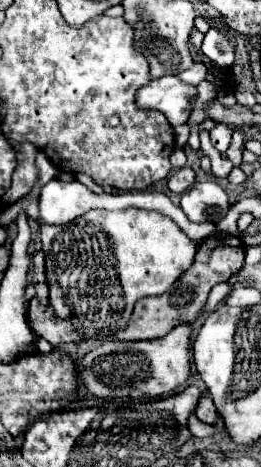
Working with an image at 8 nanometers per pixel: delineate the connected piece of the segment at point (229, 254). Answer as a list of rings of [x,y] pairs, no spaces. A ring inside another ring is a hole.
[[[217,236],[217,240],[219,240],[219,246],[211,248],[211,250],[205,250],[203,246],[199,246],[191,268],[185,270],[179,276],[179,280],[165,294],[161,294],[157,298],[141,298],[135,304],[131,322],[127,322],[125,330],[119,330],[115,334],[115,338],[119,338],[119,340],[153,340],[153,338],[165,336],[169,330],[173,330],[175,326],[179,326],[183,322],[195,322],[203,312],[203,306],[207,302],[211,288],[221,282],[227,282],[233,274],[237,274],[243,268],[243,262],[245,262],[245,250],[235,238]]]

